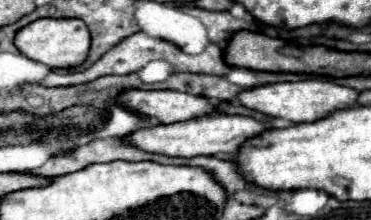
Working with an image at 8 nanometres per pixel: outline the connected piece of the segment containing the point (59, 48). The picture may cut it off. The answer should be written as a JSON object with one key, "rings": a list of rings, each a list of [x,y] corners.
{"rings":[[[40,18],[40,20],[24,26],[16,34],[16,46],[24,56],[28,56],[34,62],[46,64],[48,68],[76,68],[88,56],[90,32],[88,32],[88,26],[76,18],[64,18],[64,20]]]}

